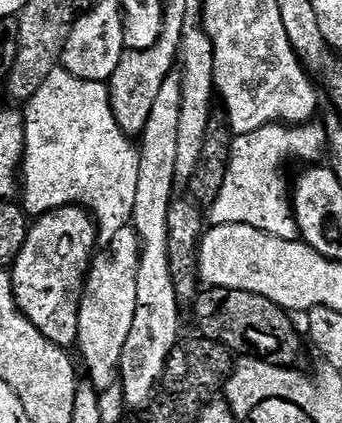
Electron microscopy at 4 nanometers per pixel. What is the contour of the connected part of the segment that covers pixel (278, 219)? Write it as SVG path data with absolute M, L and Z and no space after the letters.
M317 120L304 124L274 124L250 134L236 135L229 151L227 180L223 180L223 192L219 192L215 204L208 207L208 221L215 226L251 224L251 228L259 228L271 236L298 241L297 222L287 197L287 186L285 190L285 182L281 179L281 169L285 161L316 163L316 158L325 153L325 128Z

